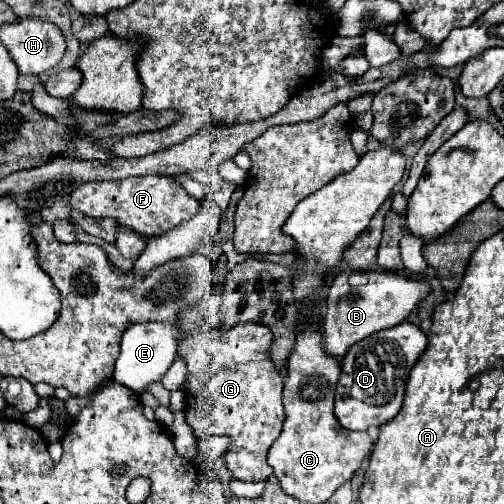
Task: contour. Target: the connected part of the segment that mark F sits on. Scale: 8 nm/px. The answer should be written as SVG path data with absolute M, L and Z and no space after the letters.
M140 175L118 181L86 181L70 195L70 207L88 217L112 217L130 227L140 237L160 237L176 225L190 221L200 207L200 201L190 197L186 189L170 175Z

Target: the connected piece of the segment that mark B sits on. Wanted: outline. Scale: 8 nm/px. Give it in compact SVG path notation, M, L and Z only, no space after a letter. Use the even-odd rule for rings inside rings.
M342 271L334 277L328 297L326 297L326 313L322 319L322 335L324 335L324 349L336 361L342 361L344 355L350 351L352 345L358 341L400 325L412 309L424 301L432 287L426 281L410 279L396 275L392 271L368 271L366 285L350 285L350 271Z

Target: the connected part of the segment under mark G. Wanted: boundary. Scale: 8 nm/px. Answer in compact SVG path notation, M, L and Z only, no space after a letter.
M202 323L198 335L190 339L180 337L178 343L178 353L186 359L190 379L190 393L186 397L186 421L192 427L196 439L210 435L228 435L234 439L234 445L226 453L226 465L232 475L242 481L264 481L272 475L272 467L266 461L266 453L270 445L278 439L284 423L282 387L286 375L272 367L268 359L270 343L272 333L268 331L268 327L258 323L238 323L230 331L218 331L210 323Z

